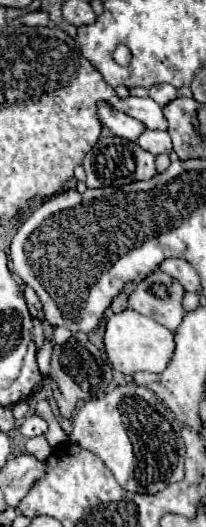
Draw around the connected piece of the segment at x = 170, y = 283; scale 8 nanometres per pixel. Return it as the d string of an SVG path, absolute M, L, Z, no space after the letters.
M155 269L151 275L137 283L135 291L129 295L129 307L155 319L169 331L175 331L185 313L181 307L183 293L183 287L173 277L161 269Z

